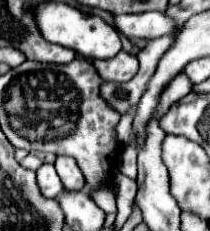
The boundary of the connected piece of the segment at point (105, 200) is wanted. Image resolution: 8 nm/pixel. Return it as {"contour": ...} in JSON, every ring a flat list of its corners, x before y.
{"contour":[[100,184,96,190,90,190,90,198,106,212,106,214,110,214,110,212,116,212,116,202,114,202,114,190,112,190,112,186,108,184,108,186,104,186,104,184]]}

